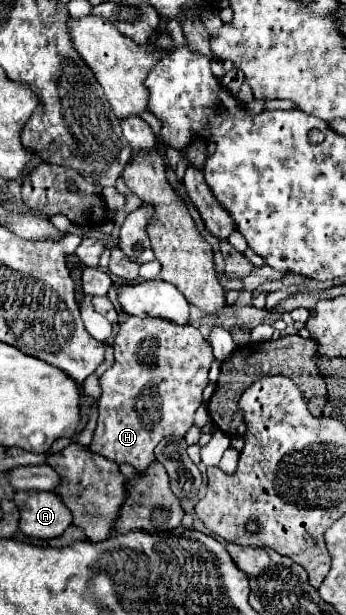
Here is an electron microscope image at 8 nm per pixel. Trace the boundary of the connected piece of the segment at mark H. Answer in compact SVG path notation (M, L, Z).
M136 319L122 323L114 339L114 365L100 377L102 395L98 397L98 425L90 449L98 455L122 465L128 463L136 471L144 471L154 461L154 447L166 435L184 435L194 425L194 413L202 403L202 391L208 385L208 371L214 361L210 343L192 325L176 325L168 319Z

